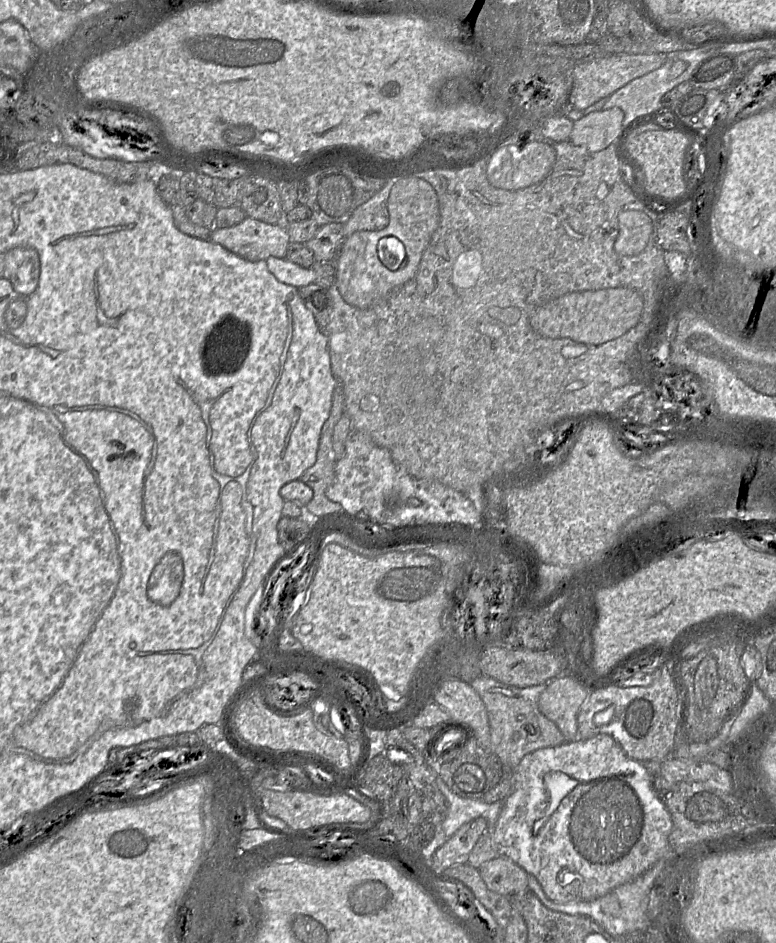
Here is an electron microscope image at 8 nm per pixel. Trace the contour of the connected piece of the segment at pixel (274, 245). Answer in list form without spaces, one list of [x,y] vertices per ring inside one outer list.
[[[247,216],[236,225],[210,229],[210,231],[210,241],[220,244],[248,261],[266,260],[270,256],[285,258],[286,250],[290,243],[290,236],[284,223],[268,224]]]

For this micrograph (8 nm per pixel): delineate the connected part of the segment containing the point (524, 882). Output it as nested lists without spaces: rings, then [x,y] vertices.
[[[498,856],[478,868],[488,889],[501,895],[528,890],[528,873],[511,859]]]

